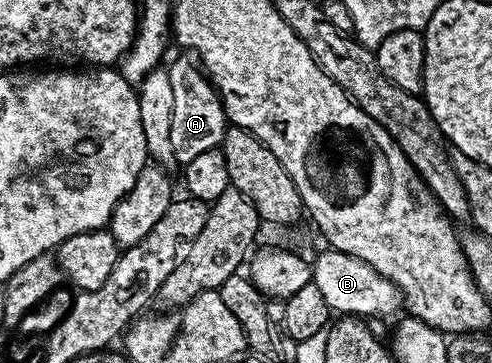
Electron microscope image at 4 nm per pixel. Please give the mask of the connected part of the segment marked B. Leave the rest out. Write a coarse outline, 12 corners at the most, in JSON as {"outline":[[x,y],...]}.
{"outline":[[330,247],[311,280],[336,314],[388,319],[393,282]]}

